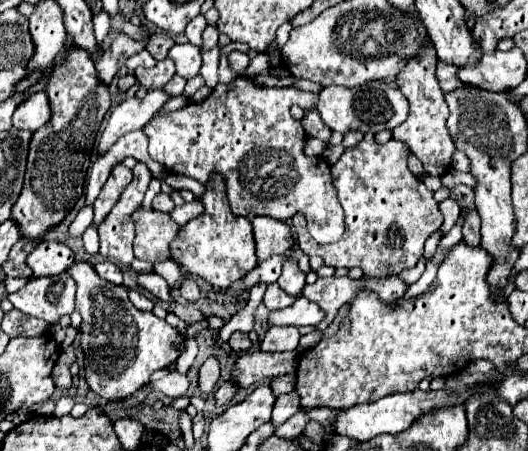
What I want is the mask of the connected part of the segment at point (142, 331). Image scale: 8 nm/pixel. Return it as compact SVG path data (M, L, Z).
M75 262L67 272L77 282L75 310L83 316L79 332L81 332L81 350L85 352L85 380L91 390L95 390L99 396L107 400L121 400L137 392L143 384L147 384L153 372L177 362L177 358L185 350L185 336L179 330L169 326L163 318L157 318L153 312L137 310L127 298L127 288L105 282L95 274L91 264Z

